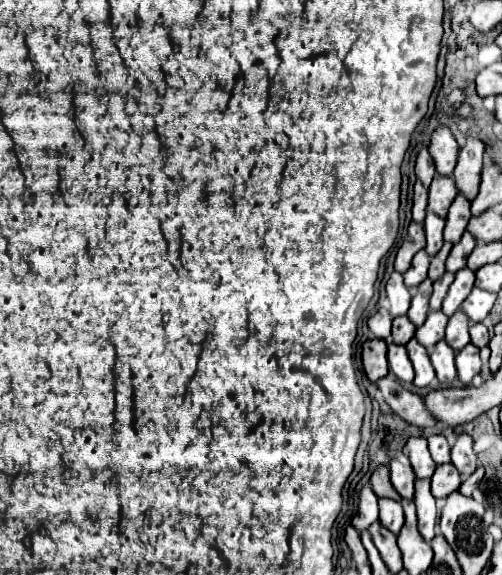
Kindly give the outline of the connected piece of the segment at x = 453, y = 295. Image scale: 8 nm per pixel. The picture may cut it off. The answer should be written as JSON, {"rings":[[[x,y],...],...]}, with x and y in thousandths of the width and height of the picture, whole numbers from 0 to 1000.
{"rings":[[[924,466],[916,473],[908,473],[908,487],[900,490],[896,504],[892,504],[892,515],[884,518],[884,529],[880,529],[880,543],[888,550],[900,550],[916,529],[932,518],[932,511],[940,508],[940,497],[944,497],[944,473]]]}

